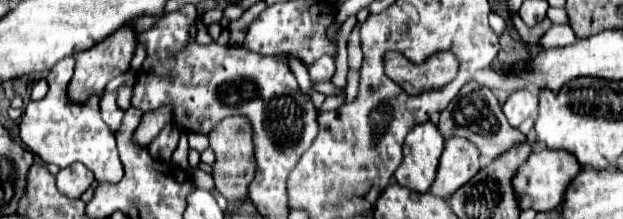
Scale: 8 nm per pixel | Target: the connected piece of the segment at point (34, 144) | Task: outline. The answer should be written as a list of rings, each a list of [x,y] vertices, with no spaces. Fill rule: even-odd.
[[[64,58],[50,70],[50,74],[46,76],[50,90],[40,102],[30,102],[26,106],[20,122],[20,138],[46,164],[56,164],[64,168],[74,162],[82,162],[92,170],[96,182],[118,182],[124,176],[124,166],[118,156],[116,138],[100,116],[100,98],[88,98],[84,106],[68,104],[66,88],[72,72],[74,58]]]

